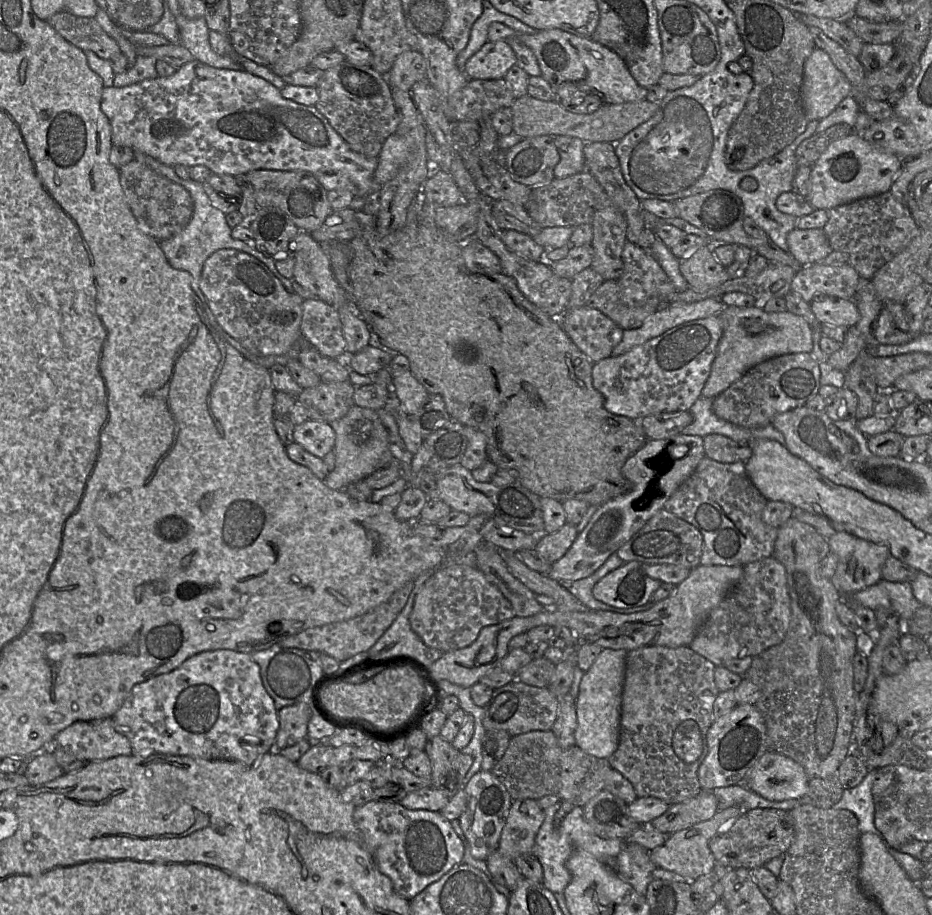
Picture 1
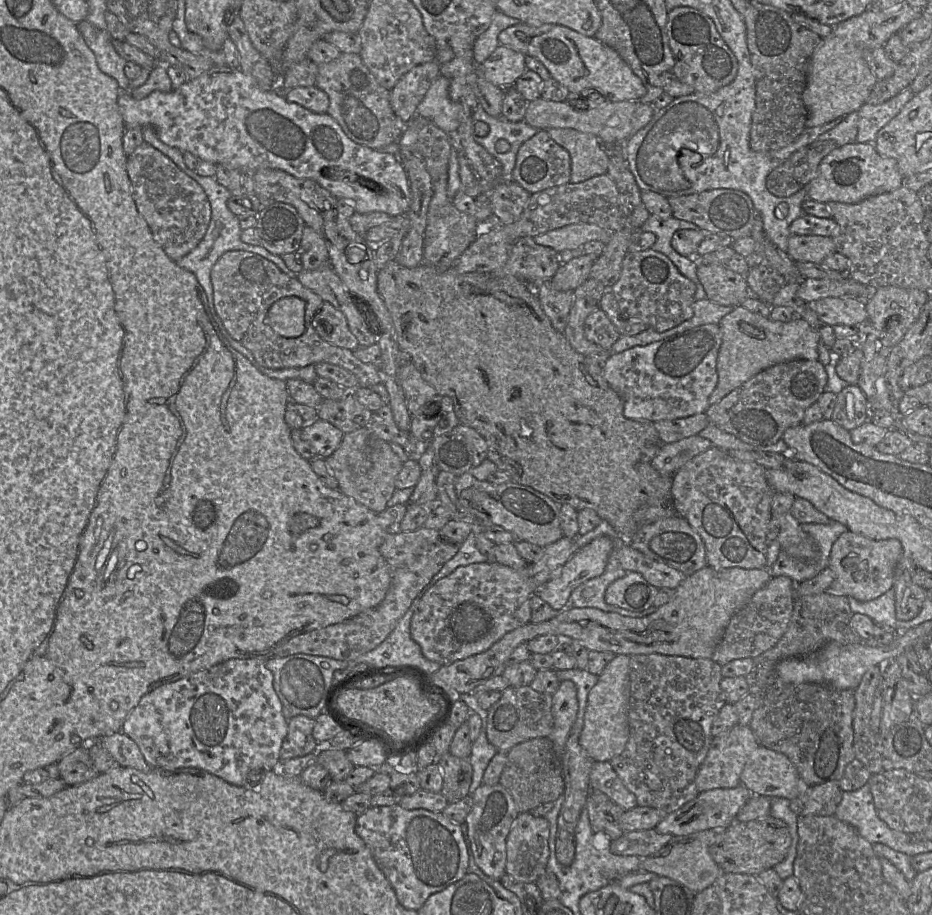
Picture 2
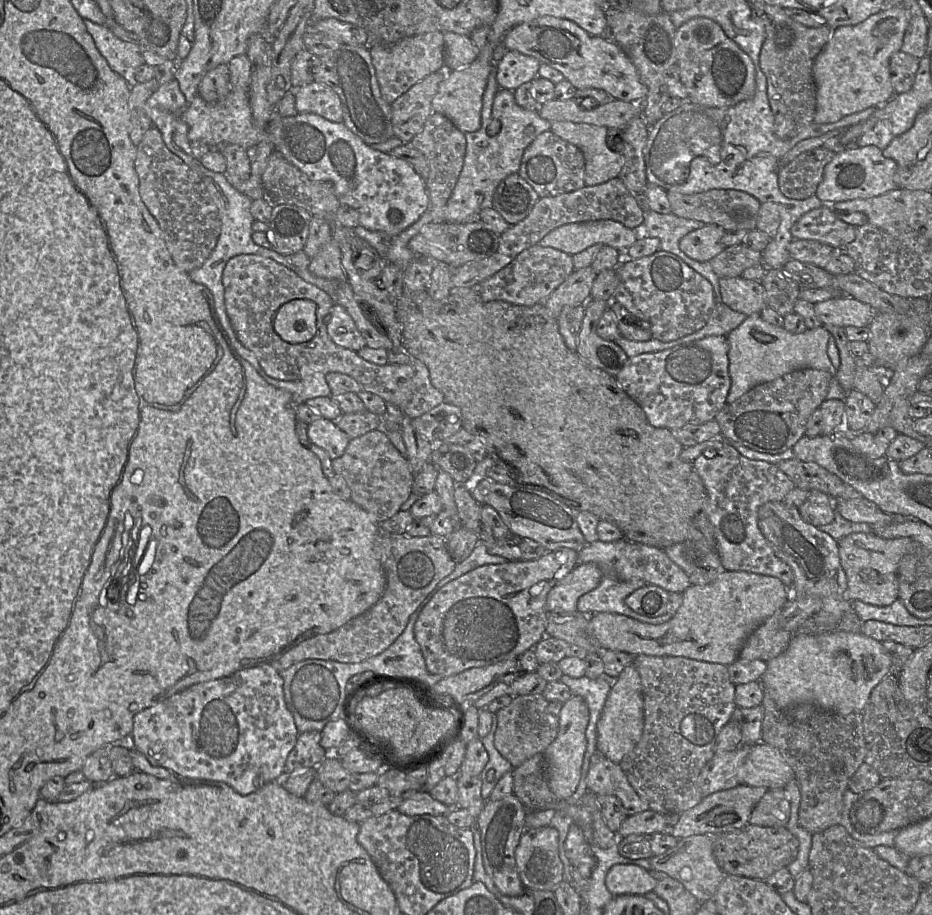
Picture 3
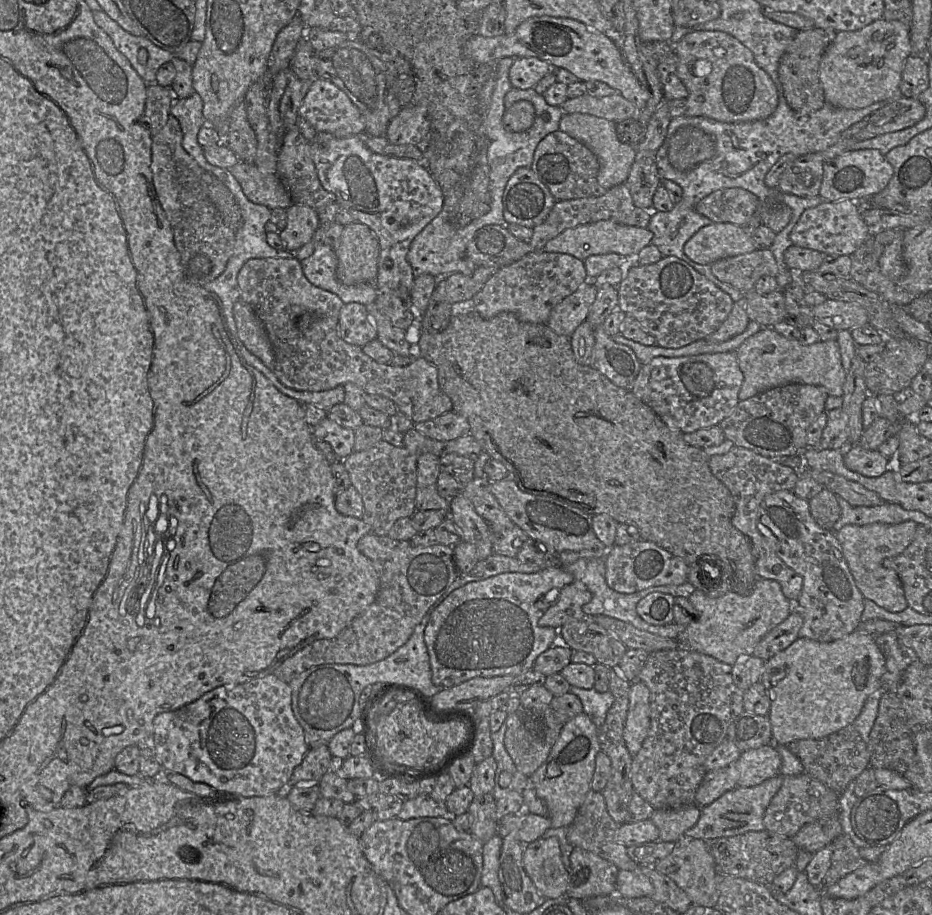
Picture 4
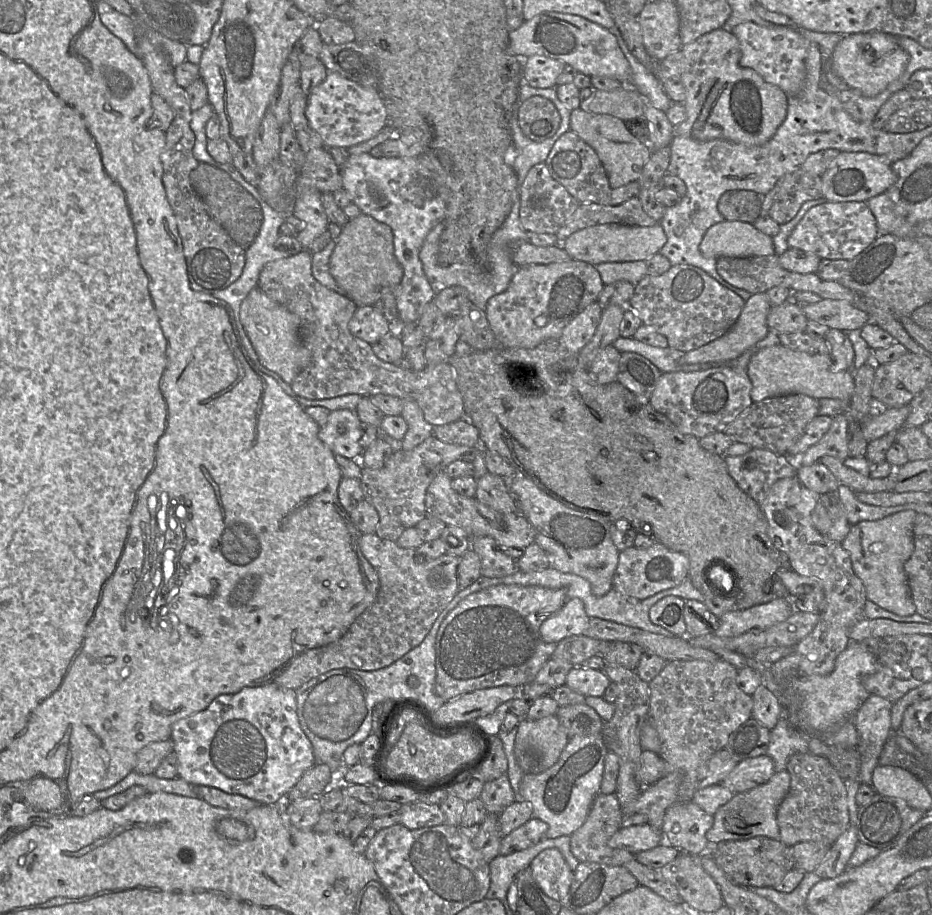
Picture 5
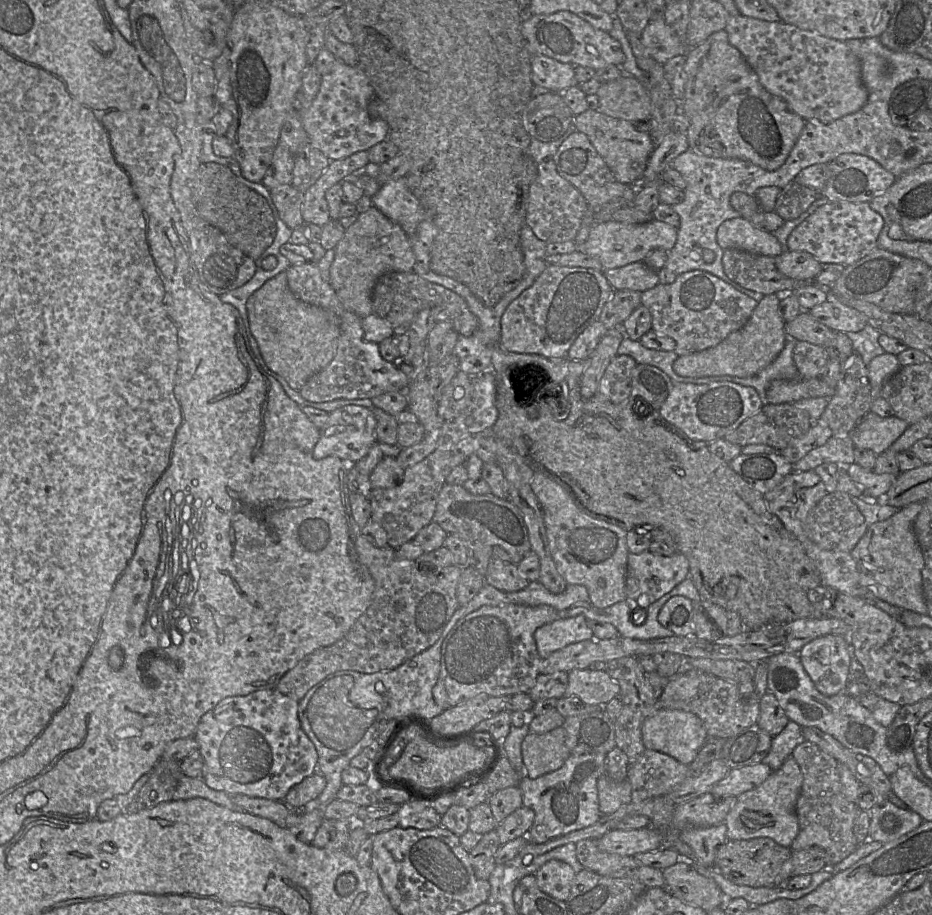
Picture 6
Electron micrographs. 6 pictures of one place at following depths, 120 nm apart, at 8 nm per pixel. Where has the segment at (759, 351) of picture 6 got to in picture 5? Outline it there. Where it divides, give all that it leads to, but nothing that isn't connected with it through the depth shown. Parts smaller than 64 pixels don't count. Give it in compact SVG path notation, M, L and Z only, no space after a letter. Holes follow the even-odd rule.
M766 293L754 294L747 301L735 324L720 338L684 354L679 364L724 363L754 348L770 332L767 316L772 305Z

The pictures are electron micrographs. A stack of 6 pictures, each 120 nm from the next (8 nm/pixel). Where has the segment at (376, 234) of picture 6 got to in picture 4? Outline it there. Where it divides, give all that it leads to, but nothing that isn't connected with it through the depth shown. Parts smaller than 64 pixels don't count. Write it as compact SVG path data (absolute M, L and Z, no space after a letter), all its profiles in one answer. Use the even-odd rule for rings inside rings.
M355 221L344 227L335 250L337 278L346 285L374 283L378 274L379 241L366 225Z

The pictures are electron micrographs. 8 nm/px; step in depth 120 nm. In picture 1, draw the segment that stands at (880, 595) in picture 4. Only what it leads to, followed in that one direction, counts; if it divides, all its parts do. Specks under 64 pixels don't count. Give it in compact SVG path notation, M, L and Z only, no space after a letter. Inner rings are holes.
M834 531L827 539L829 550L837 557L837 567L831 578L833 586L842 595L851 595L855 592L877 584L882 579L882 566L892 555L887 546L867 541L845 531Z

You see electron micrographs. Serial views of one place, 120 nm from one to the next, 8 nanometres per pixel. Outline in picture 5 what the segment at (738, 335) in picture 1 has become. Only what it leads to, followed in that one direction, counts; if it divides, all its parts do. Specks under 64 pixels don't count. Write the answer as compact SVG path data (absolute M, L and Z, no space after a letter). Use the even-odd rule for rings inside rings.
M780 343L759 350L756 348L746 373L752 383L750 396L753 402L789 394L803 394L817 400L850 401L854 392L853 372L837 369L831 356L795 351Z

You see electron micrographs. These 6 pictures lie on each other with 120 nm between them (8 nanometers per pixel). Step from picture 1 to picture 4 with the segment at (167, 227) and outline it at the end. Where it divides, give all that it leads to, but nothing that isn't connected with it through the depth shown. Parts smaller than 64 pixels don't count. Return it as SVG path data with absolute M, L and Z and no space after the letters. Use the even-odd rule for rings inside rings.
M169 114L165 126L152 137L151 171L158 200L173 231L186 280L201 286L212 282L225 270L233 254L235 232L223 222L201 184L203 169L182 146L183 132L177 118Z

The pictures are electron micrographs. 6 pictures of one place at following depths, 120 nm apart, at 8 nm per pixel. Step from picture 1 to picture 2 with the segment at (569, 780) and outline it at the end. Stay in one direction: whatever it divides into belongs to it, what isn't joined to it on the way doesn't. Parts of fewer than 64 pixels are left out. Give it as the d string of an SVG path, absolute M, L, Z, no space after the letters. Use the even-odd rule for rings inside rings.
M534 738L512 747L507 752L507 763L500 776L499 783L511 794L518 813L531 812L541 804L555 802L564 793L565 783L561 761L550 738Z

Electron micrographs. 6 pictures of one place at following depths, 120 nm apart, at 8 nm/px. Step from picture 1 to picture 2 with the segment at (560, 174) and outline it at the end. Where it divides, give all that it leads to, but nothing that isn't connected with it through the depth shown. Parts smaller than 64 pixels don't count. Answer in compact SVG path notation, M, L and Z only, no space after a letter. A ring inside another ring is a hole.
M550 128L546 132L570 154L570 183L607 173L610 154L596 136L569 128Z

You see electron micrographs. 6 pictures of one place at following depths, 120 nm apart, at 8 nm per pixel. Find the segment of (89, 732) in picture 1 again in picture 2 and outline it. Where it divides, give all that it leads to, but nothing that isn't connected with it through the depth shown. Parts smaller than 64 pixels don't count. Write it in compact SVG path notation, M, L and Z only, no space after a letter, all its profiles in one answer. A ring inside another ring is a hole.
M122 732L108 735L97 742L109 752L120 766L135 768L143 772L153 769L144 759L138 745Z

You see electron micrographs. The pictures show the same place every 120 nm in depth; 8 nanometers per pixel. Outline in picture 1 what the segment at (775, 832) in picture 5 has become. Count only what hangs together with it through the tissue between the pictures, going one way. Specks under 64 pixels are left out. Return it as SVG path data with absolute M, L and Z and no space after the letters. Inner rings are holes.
M702 790L689 800L669 806L649 826L662 833L673 834L711 819L717 811L718 802L713 791Z

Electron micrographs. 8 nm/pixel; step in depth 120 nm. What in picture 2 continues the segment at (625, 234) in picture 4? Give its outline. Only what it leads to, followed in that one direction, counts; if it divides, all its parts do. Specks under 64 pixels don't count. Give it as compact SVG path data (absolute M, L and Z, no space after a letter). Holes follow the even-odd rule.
M571 224L533 238L537 245L546 246L557 252L573 250L589 241L601 241L606 244L612 232L596 224Z

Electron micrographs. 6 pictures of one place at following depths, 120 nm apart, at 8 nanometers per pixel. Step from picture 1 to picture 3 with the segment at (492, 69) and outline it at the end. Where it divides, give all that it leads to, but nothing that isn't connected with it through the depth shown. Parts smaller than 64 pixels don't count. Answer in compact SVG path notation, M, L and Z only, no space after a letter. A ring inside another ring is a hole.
M506 51L496 63L496 81L500 89L514 91L538 77L541 62L532 56Z

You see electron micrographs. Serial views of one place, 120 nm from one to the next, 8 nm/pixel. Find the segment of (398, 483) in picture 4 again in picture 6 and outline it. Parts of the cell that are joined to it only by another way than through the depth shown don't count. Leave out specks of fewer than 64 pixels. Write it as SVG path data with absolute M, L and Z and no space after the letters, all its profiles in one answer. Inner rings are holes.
M435 450L421 462L404 470L402 482L386 489L373 489L369 498L371 519L379 523L387 534L387 543L393 549L413 540L417 533L432 522L438 495L453 468L465 464L466 459L452 451Z

